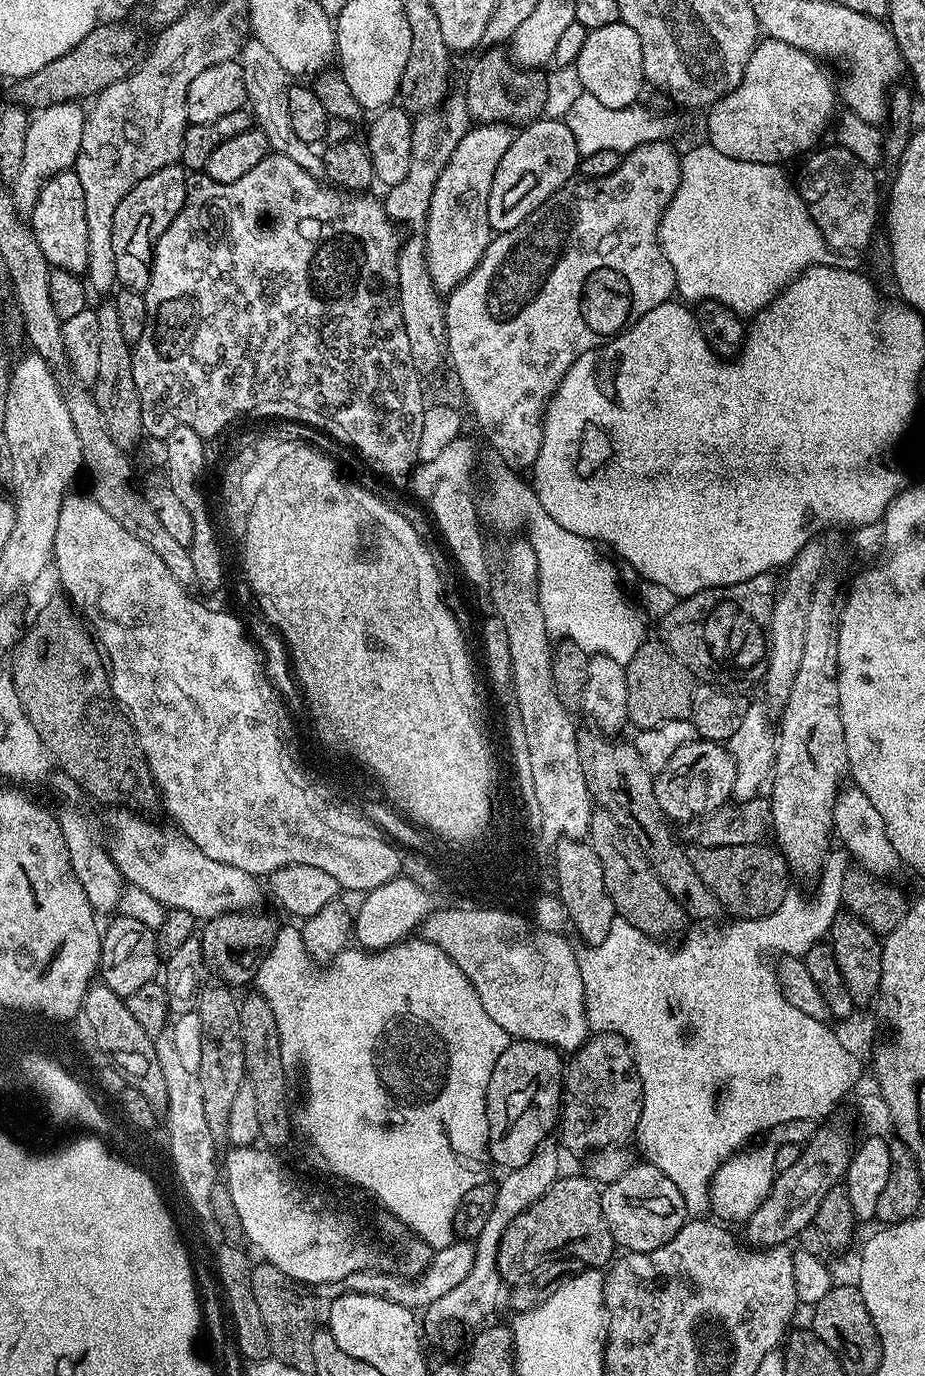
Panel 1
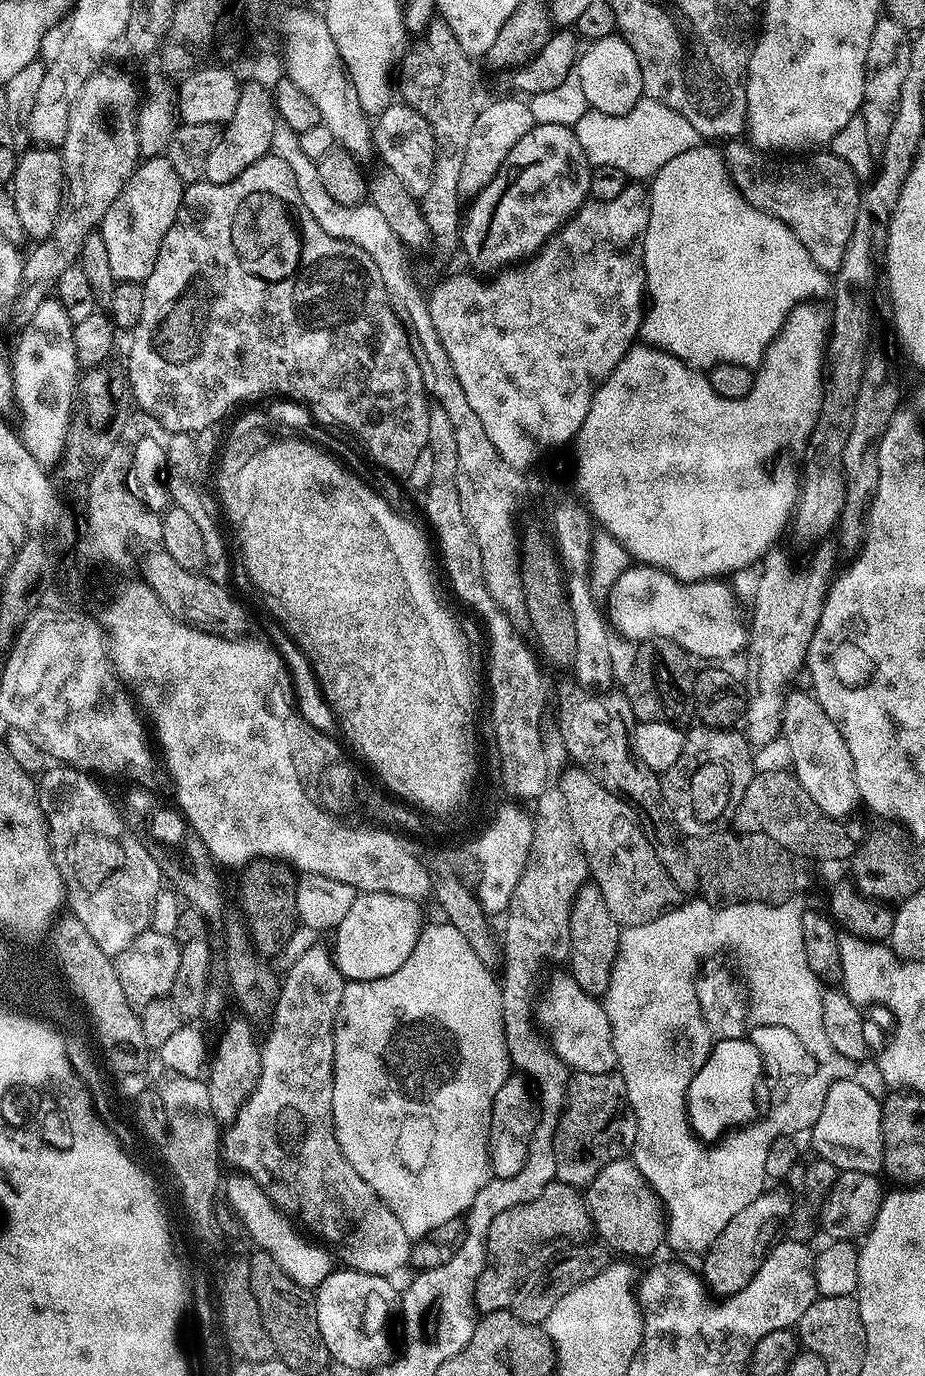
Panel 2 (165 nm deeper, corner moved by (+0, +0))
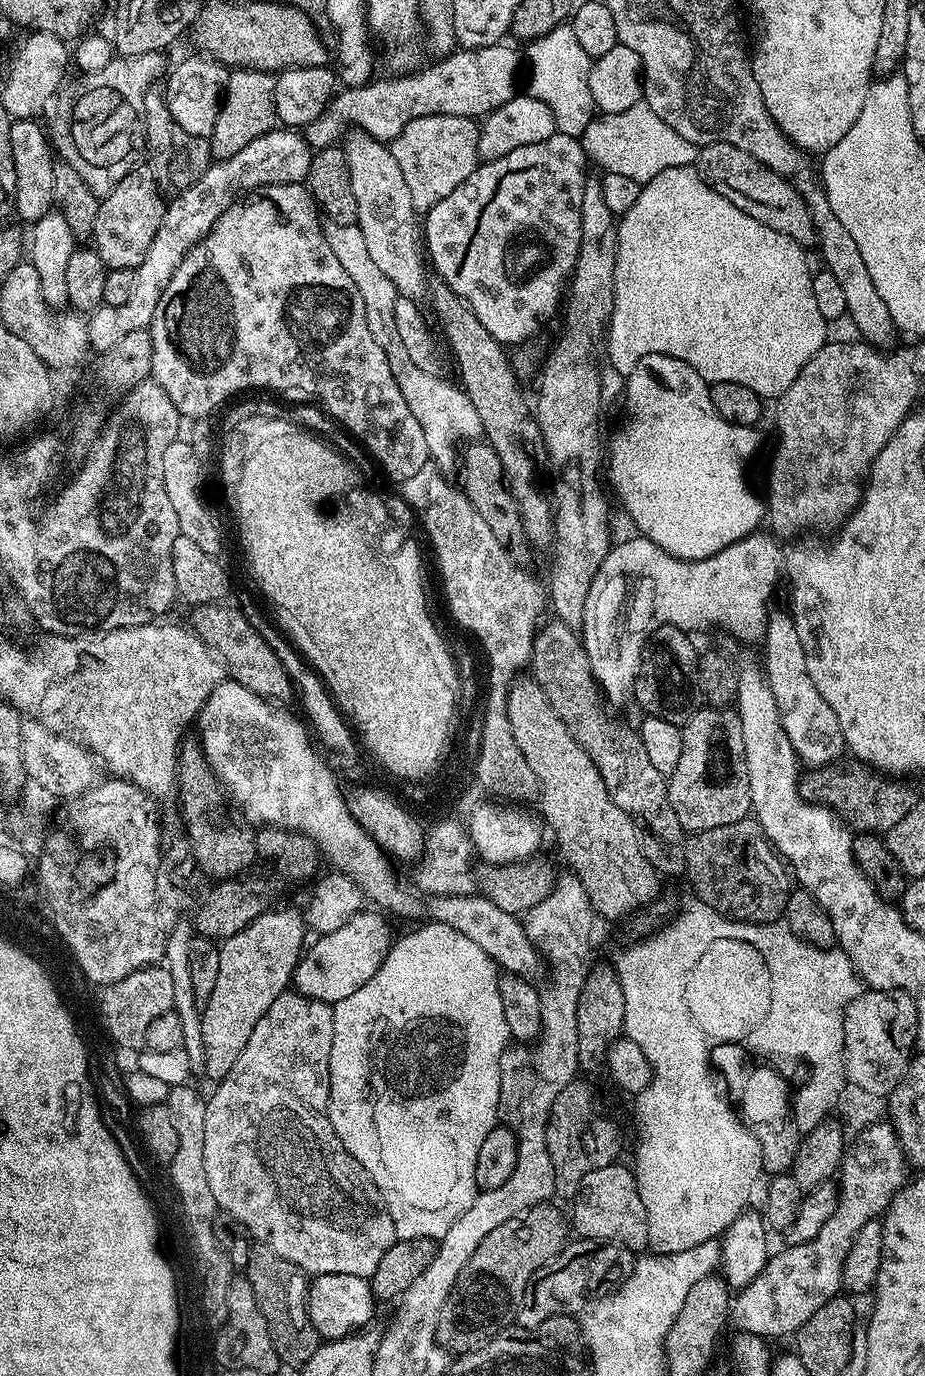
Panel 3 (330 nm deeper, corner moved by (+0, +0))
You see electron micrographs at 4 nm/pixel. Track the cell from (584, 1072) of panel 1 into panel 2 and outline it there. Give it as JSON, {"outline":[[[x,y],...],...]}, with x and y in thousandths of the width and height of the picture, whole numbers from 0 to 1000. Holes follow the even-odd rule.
{"outline":[[[669,778],[655,781],[634,781],[624,779],[614,786],[614,794],[610,796],[610,807],[599,824],[599,844],[601,845],[601,858],[615,860],[624,865],[635,864],[636,860],[659,844],[676,842],[688,832],[688,813],[679,805],[677,786]]]}

